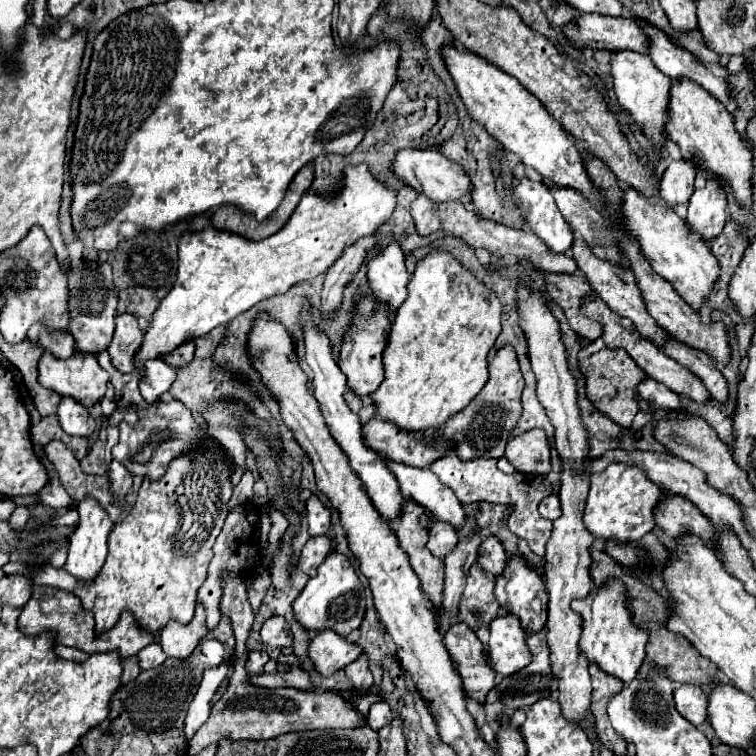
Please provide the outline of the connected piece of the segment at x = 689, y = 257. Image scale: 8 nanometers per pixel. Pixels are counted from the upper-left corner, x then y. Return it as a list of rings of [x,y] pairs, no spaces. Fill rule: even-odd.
[[[627,189],[623,197],[623,211],[625,211],[625,229],[639,241],[641,251],[649,257],[653,269],[667,279],[675,291],[693,307],[701,309],[703,303],[709,299],[717,279],[719,279],[719,261],[705,245],[705,241],[693,233],[689,233],[683,219],[669,211],[663,205],[651,205],[641,197],[641,193]]]

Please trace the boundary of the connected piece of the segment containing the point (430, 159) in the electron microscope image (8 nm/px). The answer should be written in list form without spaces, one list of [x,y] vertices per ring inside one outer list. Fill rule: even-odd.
[[[401,149],[393,159],[393,173],[417,193],[427,195],[431,201],[455,201],[471,193],[469,175],[437,149]]]

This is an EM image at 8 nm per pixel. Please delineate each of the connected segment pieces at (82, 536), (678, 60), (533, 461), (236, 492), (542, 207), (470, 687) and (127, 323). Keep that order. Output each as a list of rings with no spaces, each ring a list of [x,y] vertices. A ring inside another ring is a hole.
[[[91,497],[83,499],[79,503],[77,511],[81,515],[81,521],[79,521],[75,533],[69,539],[69,555],[67,555],[67,563],[63,565],[63,569],[67,573],[71,573],[75,579],[89,583],[89,581],[95,581],[97,573],[101,571],[101,565],[105,563],[107,541],[109,541],[109,533],[113,529],[113,521],[107,517],[107,513],[101,509],[101,505]]]
[[[645,23],[645,33],[651,39],[649,55],[657,69],[661,69],[671,79],[693,79],[695,83],[701,83],[707,91],[711,91],[711,95],[715,95],[719,101],[723,101],[731,113],[737,109],[737,105],[729,101],[729,85],[725,79],[715,77],[707,67],[699,65],[693,53],[675,47],[663,31]]]
[[[531,429],[507,441],[507,461],[521,473],[547,475],[549,465],[549,443],[543,429]]]
[[[245,467],[245,473],[243,473],[239,485],[233,489],[233,497],[229,499],[229,511],[233,511],[233,509],[237,509],[239,505],[251,501],[251,497],[253,497],[253,491],[251,491],[253,481],[255,481],[255,479],[253,479],[251,471]]]
[[[519,179],[513,187],[513,197],[519,203],[521,215],[529,229],[553,251],[565,253],[573,243],[573,233],[559,213],[553,195],[545,183]]]
[[[453,623],[443,635],[443,643],[457,665],[465,693],[477,703],[485,703],[487,693],[495,687],[495,673],[491,673],[483,643],[465,623]]]
[[[123,313],[115,317],[115,335],[109,345],[111,363],[121,373],[133,373],[133,355],[143,341],[143,331],[137,325],[137,317]]]

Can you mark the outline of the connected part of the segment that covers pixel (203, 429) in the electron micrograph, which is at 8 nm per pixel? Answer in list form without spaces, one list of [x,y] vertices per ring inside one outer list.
[[[181,401],[159,403],[157,407],[137,409],[137,411],[139,411],[139,421],[133,427],[121,423],[119,443],[117,447],[113,447],[113,457],[121,461],[133,475],[161,479],[175,457],[191,451],[203,451],[211,441],[207,435],[207,423],[195,421],[191,409],[185,407]]]

